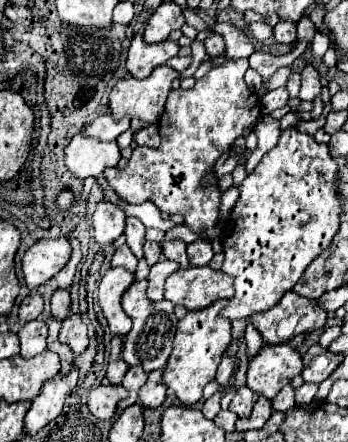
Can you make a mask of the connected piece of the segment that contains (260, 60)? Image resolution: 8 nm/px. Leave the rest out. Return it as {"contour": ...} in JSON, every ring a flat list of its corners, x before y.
{"contour":[[301,41,291,53,282,56,269,55,269,53,263,53,263,51,255,51,248,58,249,65,267,81,273,71,277,71,281,67,291,66,293,61,298,59,307,47,308,43]]}

